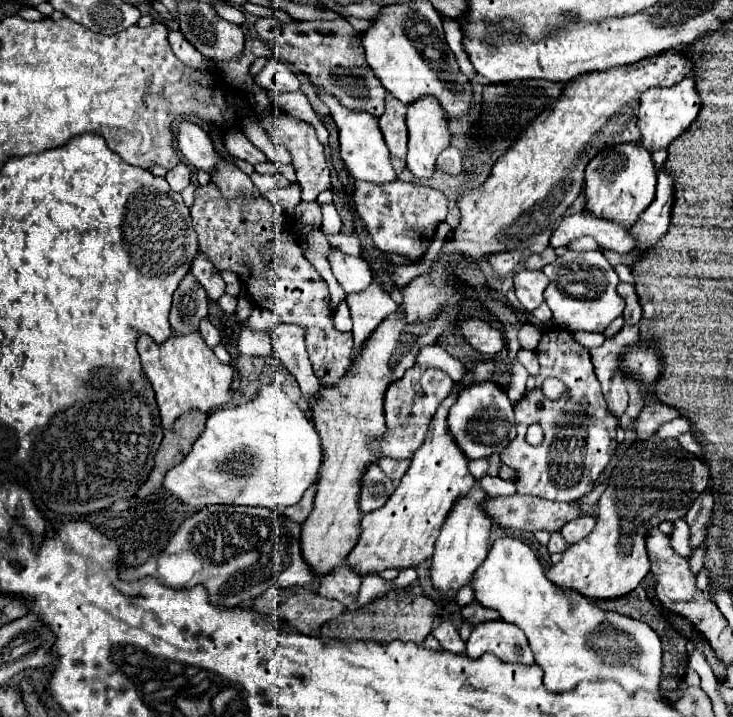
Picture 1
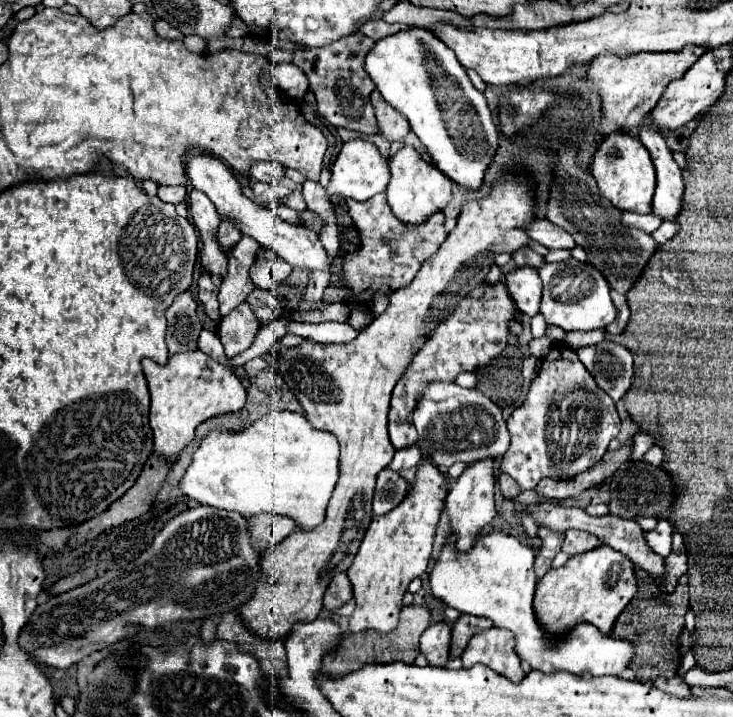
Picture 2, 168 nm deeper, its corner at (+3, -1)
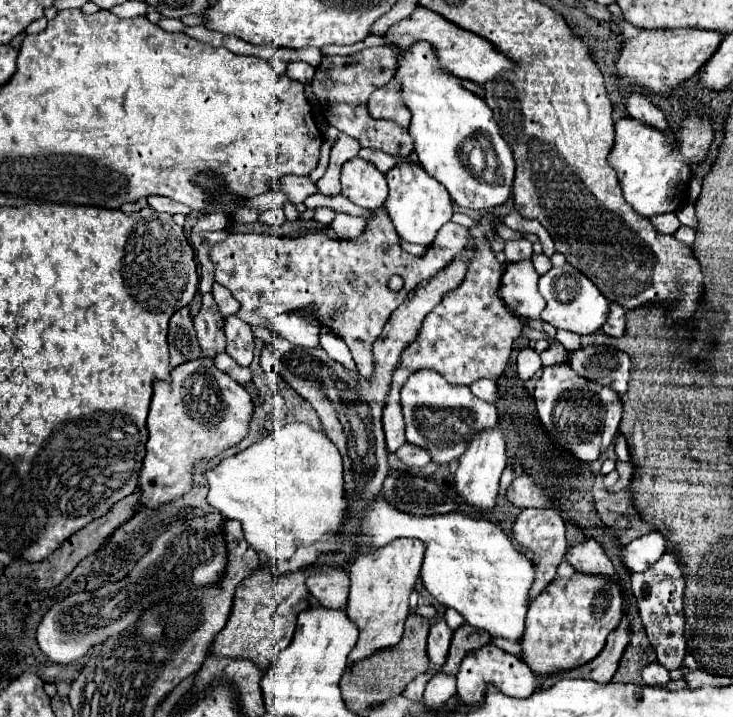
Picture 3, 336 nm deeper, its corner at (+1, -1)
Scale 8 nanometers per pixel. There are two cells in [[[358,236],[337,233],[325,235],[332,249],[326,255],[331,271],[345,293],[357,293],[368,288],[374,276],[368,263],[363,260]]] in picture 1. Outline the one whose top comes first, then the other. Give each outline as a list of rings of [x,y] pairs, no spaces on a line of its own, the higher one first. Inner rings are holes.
[[[354,233],[325,235],[328,244],[332,246],[332,248],[341,250],[341,252],[352,256],[360,256],[362,254],[362,246],[360,246],[360,241],[357,237]]]
[[[332,248],[326,255],[331,271],[345,293],[357,293],[368,288],[374,276],[368,263],[360,256],[352,256]]]

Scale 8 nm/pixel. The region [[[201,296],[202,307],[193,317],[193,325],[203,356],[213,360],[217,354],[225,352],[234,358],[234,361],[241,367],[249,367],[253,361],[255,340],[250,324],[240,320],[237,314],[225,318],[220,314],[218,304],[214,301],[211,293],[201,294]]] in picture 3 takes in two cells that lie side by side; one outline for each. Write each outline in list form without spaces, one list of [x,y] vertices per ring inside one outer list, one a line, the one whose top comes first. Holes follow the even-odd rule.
[[[211,293],[201,294],[202,307],[193,317],[196,337],[204,357],[214,359],[217,354],[225,352],[225,317],[220,314],[218,304]]]
[[[237,314],[225,318],[225,353],[234,358],[241,367],[249,367],[253,361],[254,340],[252,328],[237,317]]]

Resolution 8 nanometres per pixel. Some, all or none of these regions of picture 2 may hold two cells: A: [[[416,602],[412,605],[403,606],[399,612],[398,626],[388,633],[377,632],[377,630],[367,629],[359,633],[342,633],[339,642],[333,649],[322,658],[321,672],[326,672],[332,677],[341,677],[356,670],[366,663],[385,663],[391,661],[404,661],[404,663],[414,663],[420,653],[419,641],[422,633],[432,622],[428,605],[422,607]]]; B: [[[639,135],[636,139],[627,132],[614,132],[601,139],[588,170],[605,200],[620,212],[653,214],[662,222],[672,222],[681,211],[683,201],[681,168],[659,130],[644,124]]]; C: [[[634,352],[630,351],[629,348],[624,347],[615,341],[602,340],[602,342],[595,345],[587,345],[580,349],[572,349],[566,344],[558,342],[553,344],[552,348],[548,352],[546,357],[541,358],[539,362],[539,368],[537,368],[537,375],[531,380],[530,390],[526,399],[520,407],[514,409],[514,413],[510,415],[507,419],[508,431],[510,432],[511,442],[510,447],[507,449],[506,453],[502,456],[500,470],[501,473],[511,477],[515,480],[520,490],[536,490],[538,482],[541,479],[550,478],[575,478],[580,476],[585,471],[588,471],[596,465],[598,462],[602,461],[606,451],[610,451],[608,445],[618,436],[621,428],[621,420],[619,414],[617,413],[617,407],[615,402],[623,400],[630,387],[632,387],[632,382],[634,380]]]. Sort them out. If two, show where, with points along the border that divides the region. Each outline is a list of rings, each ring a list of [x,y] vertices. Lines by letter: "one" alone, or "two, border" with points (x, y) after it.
A: one
B: two, border (639, 139), (649, 153), (654, 167), (655, 184), (651, 203), (652, 213)
C: two, border (576, 350), (577, 357), (595, 382), (605, 390), (614, 402)

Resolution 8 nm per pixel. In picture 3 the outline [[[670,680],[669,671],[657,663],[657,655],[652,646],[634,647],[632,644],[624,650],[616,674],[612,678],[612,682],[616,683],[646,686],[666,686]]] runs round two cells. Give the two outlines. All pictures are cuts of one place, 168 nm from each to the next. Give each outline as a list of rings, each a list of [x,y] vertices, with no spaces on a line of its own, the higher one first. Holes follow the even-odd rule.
[[[629,644],[627,649],[624,650],[612,682],[643,684],[641,681],[642,668],[653,662],[657,662],[657,655],[655,655],[655,649],[652,646],[634,647],[634,645]]]
[[[657,662],[645,665],[641,672],[641,681],[646,686],[666,686],[670,682],[669,671]]]

